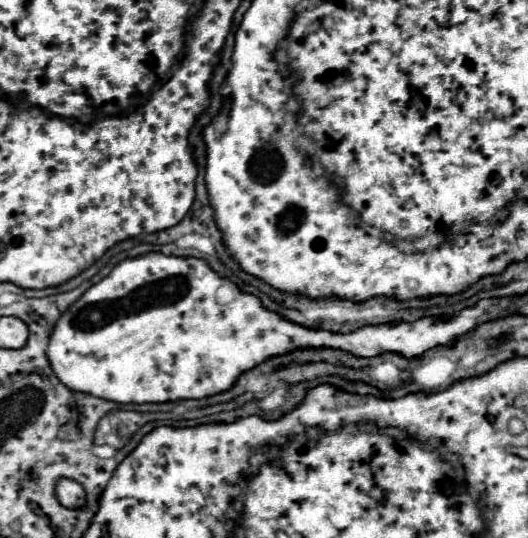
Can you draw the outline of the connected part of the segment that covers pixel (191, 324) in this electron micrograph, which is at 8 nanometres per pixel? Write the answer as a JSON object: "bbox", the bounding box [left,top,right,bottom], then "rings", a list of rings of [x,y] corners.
{"bbox":[46,252,512,404],"rings":[[[146,252],[136,258],[126,258],[112,268],[98,284],[90,286],[56,322],[50,338],[46,356],[58,380],[74,392],[86,392],[104,400],[120,404],[144,404],[144,402],[170,402],[182,398],[204,398],[224,392],[234,386],[238,376],[270,356],[288,354],[296,348],[308,346],[332,346],[342,348],[356,357],[374,357],[384,352],[398,352],[406,358],[422,356],[428,348],[438,344],[450,344],[460,334],[472,330],[488,318],[496,318],[504,312],[492,312],[492,308],[506,310],[512,306],[512,298],[486,298],[478,300],[470,308],[462,308],[454,318],[436,320],[424,316],[414,322],[390,322],[362,326],[350,334],[338,334],[322,328],[306,328],[288,322],[284,316],[270,312],[262,306],[262,300],[254,294],[238,292],[226,304],[216,300],[216,288],[220,282],[228,282],[224,276],[214,272],[202,258],[166,256],[162,252]]]}

